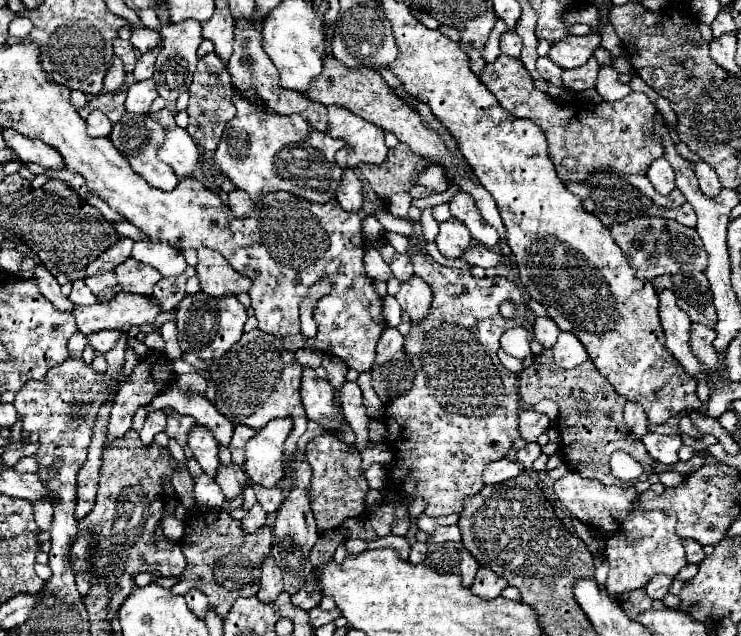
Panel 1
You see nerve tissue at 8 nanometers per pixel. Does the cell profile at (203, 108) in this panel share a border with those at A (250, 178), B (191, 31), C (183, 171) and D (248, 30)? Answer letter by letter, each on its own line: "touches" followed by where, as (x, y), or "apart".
A: touches (227, 122)
B: touches (193, 74)
C: touches (193, 139)
D: touches (230, 76)

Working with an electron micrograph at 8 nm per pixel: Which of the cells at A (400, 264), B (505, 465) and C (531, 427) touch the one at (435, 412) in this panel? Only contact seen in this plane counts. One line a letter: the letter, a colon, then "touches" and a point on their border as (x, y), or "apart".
A: touches (412, 264)
B: touches (486, 465)
C: touches (518, 424)

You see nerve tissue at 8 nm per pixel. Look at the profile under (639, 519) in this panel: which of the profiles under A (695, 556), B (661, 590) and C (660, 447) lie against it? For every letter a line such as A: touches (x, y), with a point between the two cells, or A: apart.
A: touches (684, 552)
B: touches (657, 574)
C: apart

